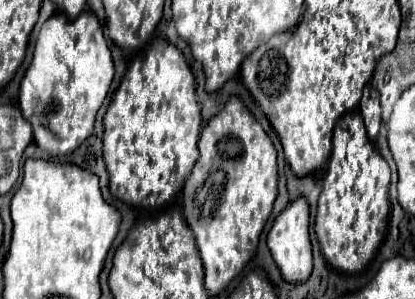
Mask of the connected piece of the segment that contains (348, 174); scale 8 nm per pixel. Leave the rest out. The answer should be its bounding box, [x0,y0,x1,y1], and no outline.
[314,112,390,274]

